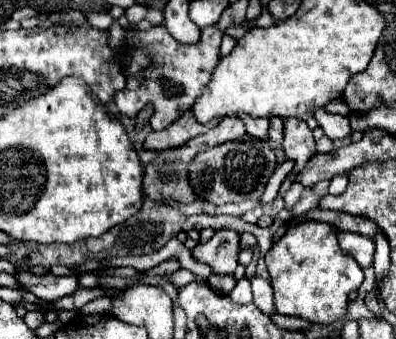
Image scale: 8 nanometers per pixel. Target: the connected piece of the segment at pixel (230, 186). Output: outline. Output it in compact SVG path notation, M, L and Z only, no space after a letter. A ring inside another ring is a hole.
M245 135L239 141L199 151L191 161L187 173L189 173L189 185L197 197L213 205L225 205L225 203L239 203L243 199L259 199L263 195L269 177L275 171L275 165L277 157L269 147L269 143Z

